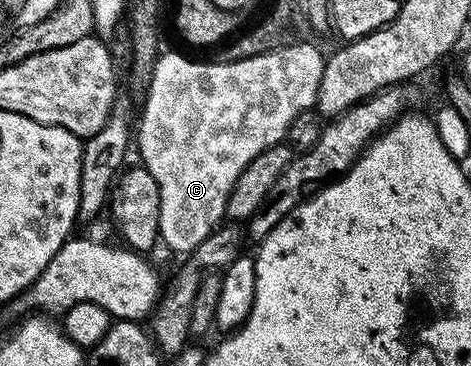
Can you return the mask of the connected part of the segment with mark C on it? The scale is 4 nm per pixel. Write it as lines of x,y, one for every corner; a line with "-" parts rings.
294,41
276,51
269,51
251,59
241,59
235,63
217,61
197,63
196,60
189,59
186,55
177,55
174,51
168,52
167,55
165,53
158,55
149,84
144,91
146,104
142,107
142,120
139,123
137,120
136,123
136,151
142,154
141,162
146,170
152,173
152,177
156,177
156,185
160,189
160,229
158,234
161,242
167,243
172,250
193,253
220,226
226,219
228,193
232,193
232,185
236,181
236,177
240,177
240,173
244,173
244,165
248,165
248,161
252,161
252,157
256,157
256,153
264,153
264,149
283,142
292,121
296,121
296,117
300,113
311,110
317,104
324,55
321,55
312,44
298,42

